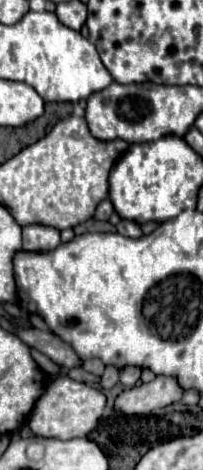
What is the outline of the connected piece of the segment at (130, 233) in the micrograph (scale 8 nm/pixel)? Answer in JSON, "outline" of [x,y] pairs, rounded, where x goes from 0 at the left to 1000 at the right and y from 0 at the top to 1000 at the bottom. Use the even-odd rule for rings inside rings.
{"outline":[[[601,466],[581,479],[571,479],[571,491],[591,500],[621,500],[621,504],[690,504],[700,491],[690,491],[690,479],[670,470],[631,470],[631,466]]]}

